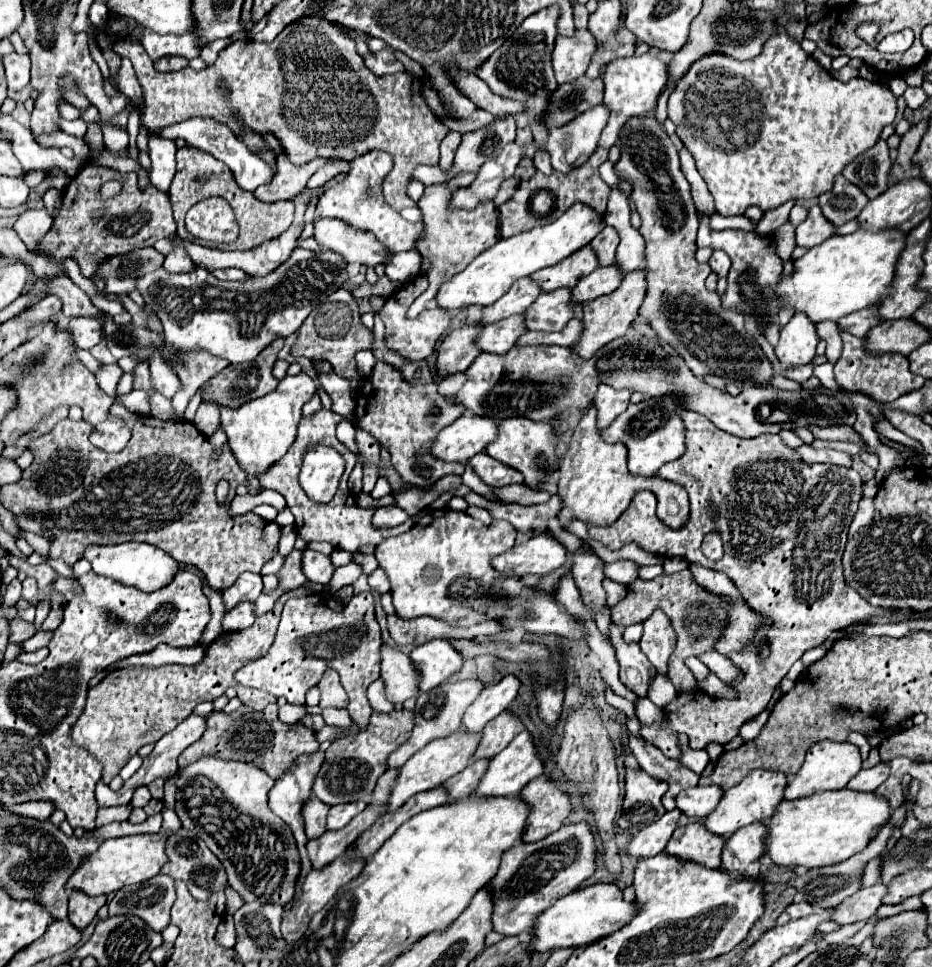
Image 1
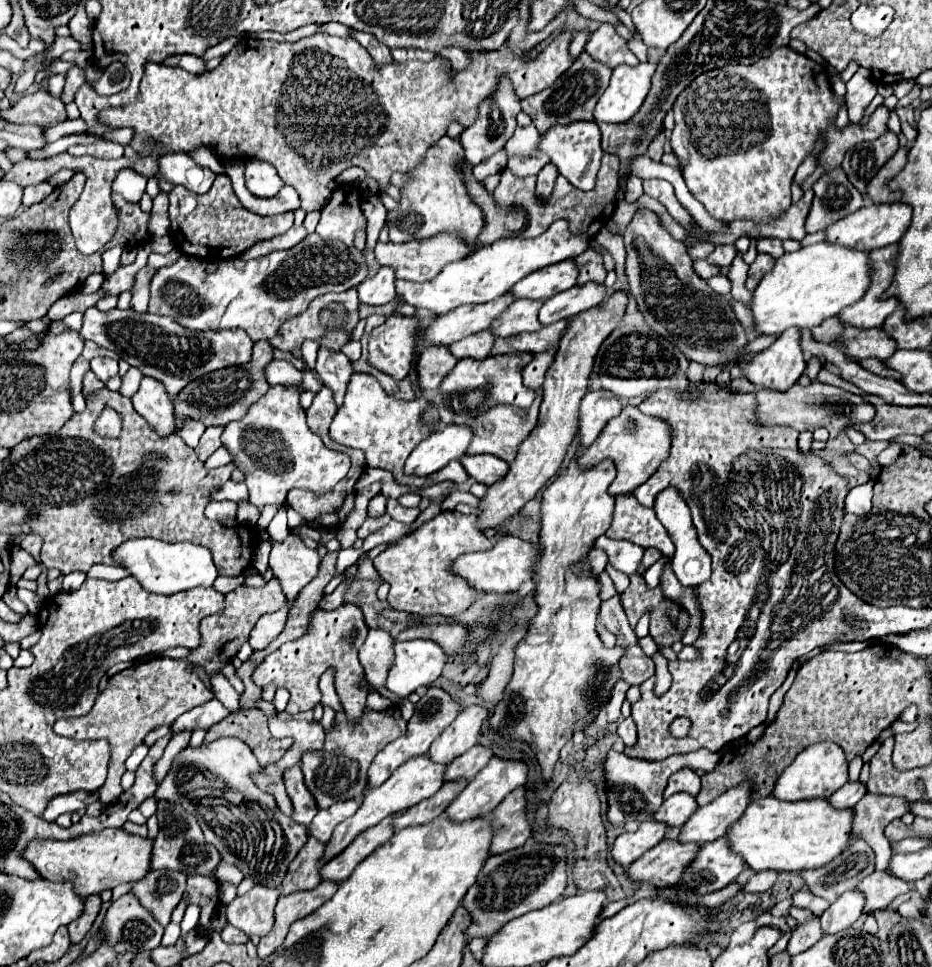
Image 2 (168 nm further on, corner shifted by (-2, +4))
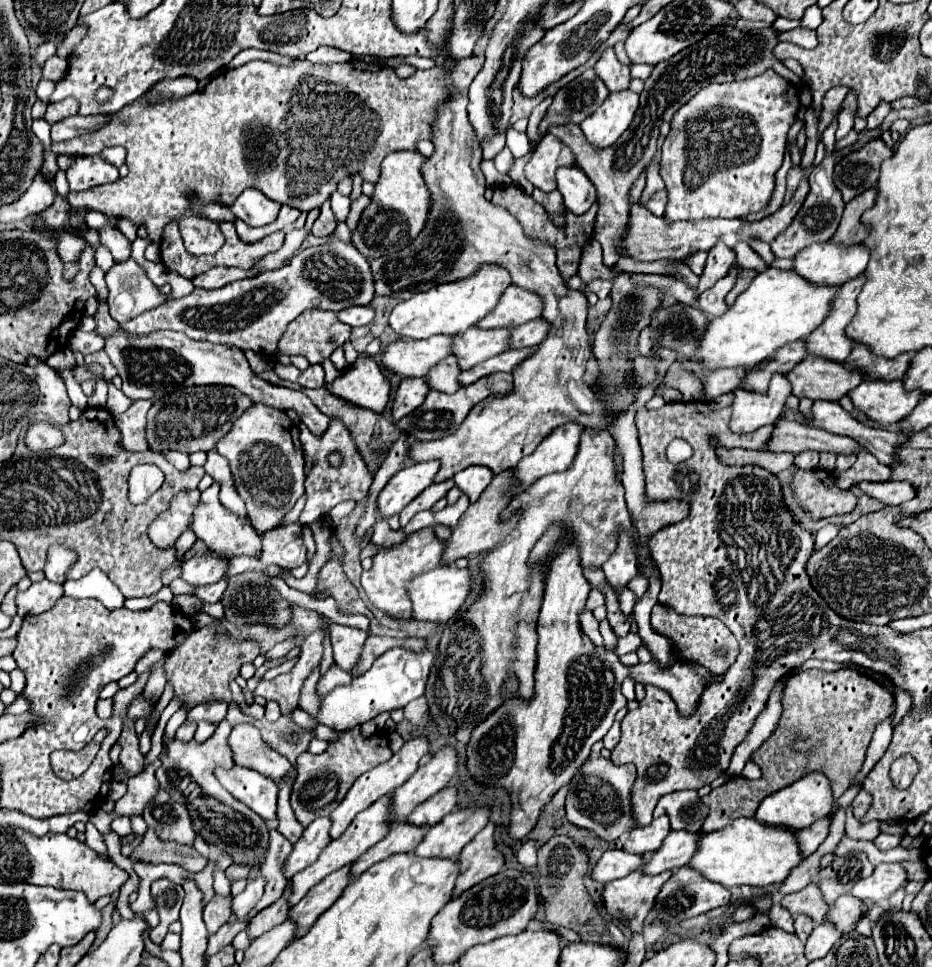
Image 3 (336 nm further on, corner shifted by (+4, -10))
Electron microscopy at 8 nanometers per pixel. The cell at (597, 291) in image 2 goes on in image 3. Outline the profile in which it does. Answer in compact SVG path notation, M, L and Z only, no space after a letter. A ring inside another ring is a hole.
M534 318L518 328L512 328L512 338L510 338L510 348L524 348L524 346L536 346L540 344L552 330L552 324L548 320Z

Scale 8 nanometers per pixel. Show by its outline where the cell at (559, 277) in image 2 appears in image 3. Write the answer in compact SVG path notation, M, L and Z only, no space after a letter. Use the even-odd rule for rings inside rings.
M510 286L506 290L506 296L502 296L502 300L498 302L498 308L494 308L494 312L484 316L476 326L484 330L498 326L516 328L520 324L526 324L528 320L538 318L542 310L544 302L536 292L520 286Z

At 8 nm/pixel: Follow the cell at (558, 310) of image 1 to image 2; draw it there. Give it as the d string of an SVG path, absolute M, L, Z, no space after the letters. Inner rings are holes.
M516 300L512 302L512 306L508 306L508 310L504 310L504 314L500 314L500 318L496 318L496 322L492 322L492 326L488 326L488 330L496 338L540 330L542 328L542 324L538 322L540 306L542 300Z

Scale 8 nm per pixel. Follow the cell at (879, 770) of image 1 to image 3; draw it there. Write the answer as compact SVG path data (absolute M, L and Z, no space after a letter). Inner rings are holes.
M822 816L818 818L810 828L802 828L798 832L798 842L800 842L800 850L804 856L810 856L828 836L828 830L830 830L830 816Z

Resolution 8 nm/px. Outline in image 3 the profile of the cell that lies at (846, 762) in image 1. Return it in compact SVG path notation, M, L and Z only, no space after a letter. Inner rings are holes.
M808 772L794 784L766 796L760 802L760 808L756 810L756 820L764 824L778 824L792 830L802 830L810 826L814 820L818 820L820 816L826 816L832 808L832 802L834 802L834 796L832 796L832 784L828 776L824 772Z

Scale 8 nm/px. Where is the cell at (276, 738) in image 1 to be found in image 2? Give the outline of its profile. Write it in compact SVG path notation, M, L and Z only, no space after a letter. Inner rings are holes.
M252 708L252 710L240 710L238 714L230 714L224 720L220 720L218 724L214 724L208 734L206 734L206 742L218 740L222 736L236 736L240 738L244 744L250 746L250 750L254 752L256 760L262 766L274 764L278 762L284 752L292 746L292 738L280 738L276 740L270 730L268 730L268 720L264 716L262 710Z

